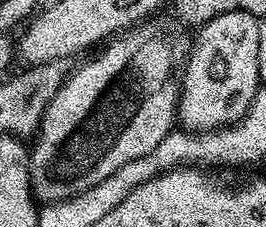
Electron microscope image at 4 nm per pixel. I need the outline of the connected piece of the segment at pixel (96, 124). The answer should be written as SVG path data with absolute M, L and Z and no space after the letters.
M156 20L142 22L128 29L124 34L110 39L100 49L102 52L98 56L91 57L86 64L81 64L78 68L74 67L69 75L65 77L65 82L55 94L55 98L51 98L51 102L41 119L41 127L37 129L35 139L32 141L32 143L34 142L33 148L31 144L31 151L29 152L29 185L33 187L34 197L42 205L66 200L99 182L103 182L103 178L111 178L111 174L115 174L115 170L119 170L121 166L127 166L127 162L135 162L135 158L143 158L147 154L151 154L151 150L155 150L155 146L159 146L159 142L163 142L163 138L167 138L167 134L174 131L179 97L183 87L182 81L179 79L179 69L188 57L191 40L190 37L187 38L180 32L180 30L182 31L180 27L177 27L178 29L172 28L167 21Z

